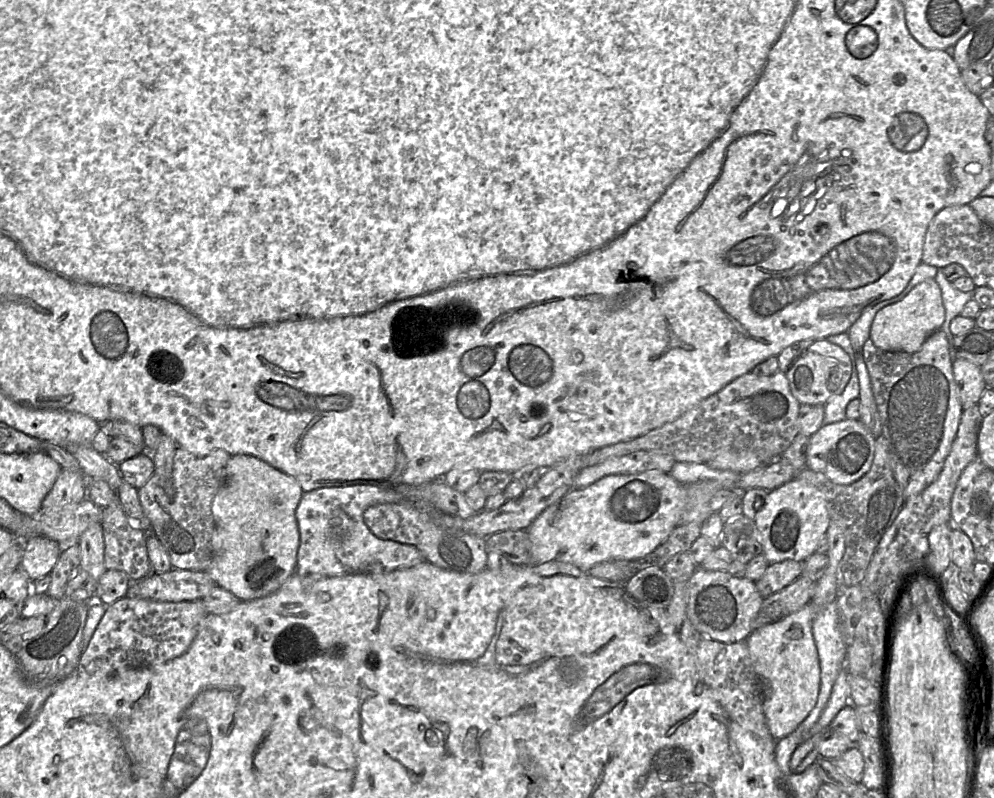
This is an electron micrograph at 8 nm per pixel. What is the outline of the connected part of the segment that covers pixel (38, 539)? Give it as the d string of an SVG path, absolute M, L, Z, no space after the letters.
M33 535L23 541L23 546L20 569L29 580L50 575L61 553L60 543L43 535Z

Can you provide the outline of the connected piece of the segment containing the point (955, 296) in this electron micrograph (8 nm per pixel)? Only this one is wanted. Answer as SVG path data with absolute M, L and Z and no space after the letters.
M938 269L934 279L941 289L943 305L945 308L945 321L940 329L943 330L949 341L950 355L953 362L957 357L955 355L953 343L955 336L951 333L950 323L955 317L961 314L966 303L973 300L974 291L966 293L957 290L952 283L946 279L942 269Z

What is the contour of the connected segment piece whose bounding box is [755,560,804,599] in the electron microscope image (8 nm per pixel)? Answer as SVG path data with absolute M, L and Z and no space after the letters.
M785 560L770 564L763 576L756 581L756 588L765 599L798 579L803 571L804 562Z

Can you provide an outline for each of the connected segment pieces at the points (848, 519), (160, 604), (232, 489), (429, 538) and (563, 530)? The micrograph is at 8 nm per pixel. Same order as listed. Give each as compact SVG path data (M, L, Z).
M882 435L876 439L872 466L863 477L854 483L836 484L824 474L806 467L800 470L795 480L801 480L816 487L825 498L832 524L844 527L846 548L839 565L838 586L860 585L882 536L905 504L902 488L891 470L886 439Z
M138 597L120 598L107 606L81 654L77 671L104 675L116 668L156 665L179 657L189 649L207 615L201 599L169 602Z
M247 454L230 455L225 481L212 501L215 529L212 535L212 560L205 570L215 583L241 601L251 601L275 593L296 573L300 544L296 509L304 494L290 475L267 462Z
M405 499L401 503L370 506L364 512L364 521L378 538L415 546L422 553L425 562L439 568L468 574L479 573L486 569L486 537L440 527L426 512L416 507L415 501Z
M647 471L640 474L613 474L605 476L584 488L573 488L560 500L547 507L527 529L531 541L531 564L539 565L549 561L560 561L577 566L582 572L588 573L594 565L608 560L636 561L645 557L661 545L679 525L684 511L687 509L687 494L685 485L677 482L669 473Z

